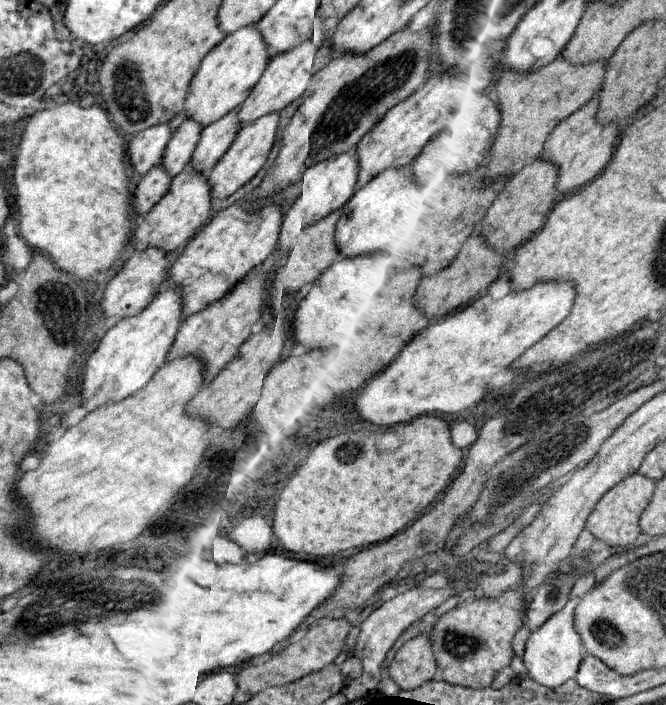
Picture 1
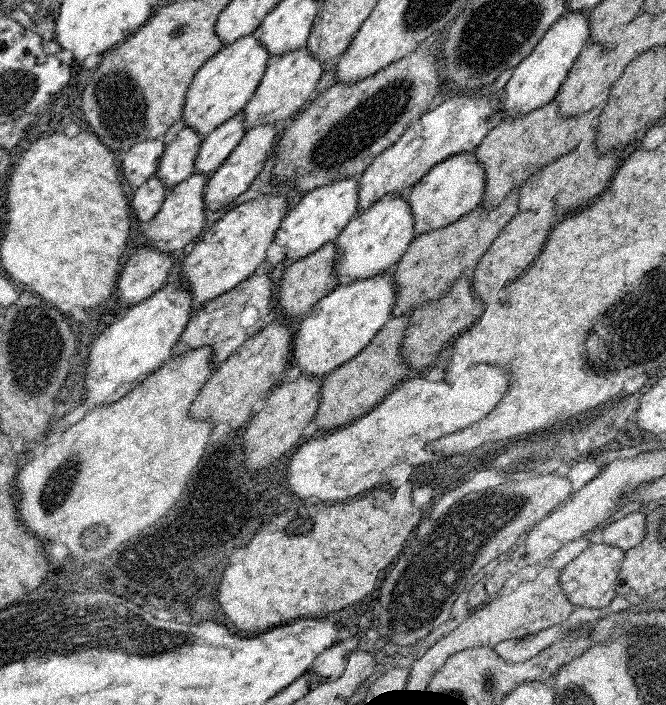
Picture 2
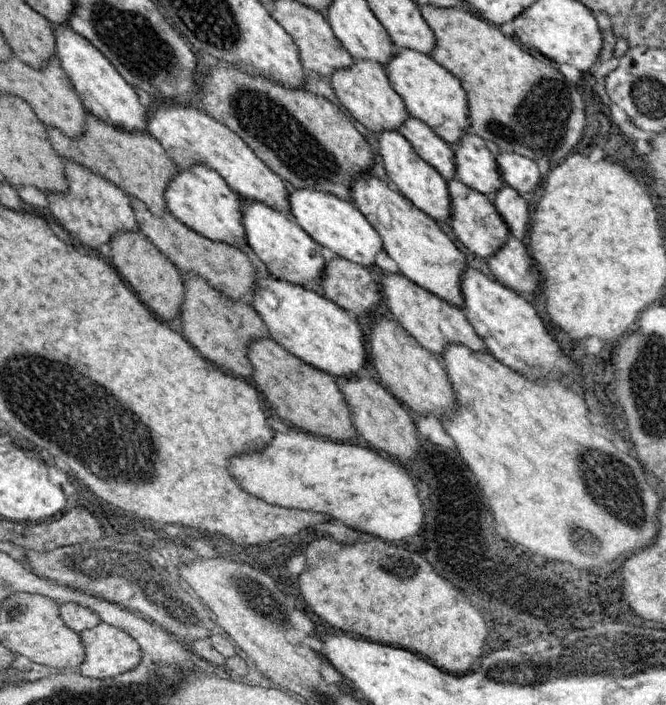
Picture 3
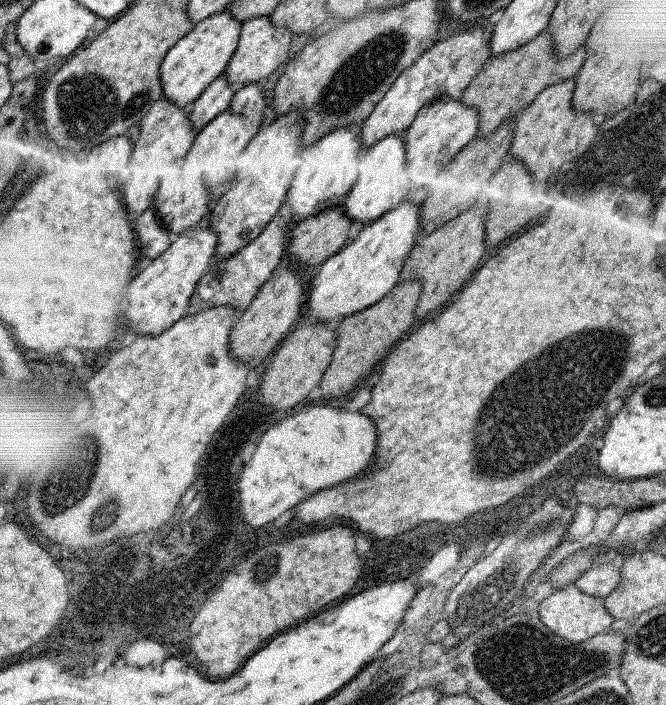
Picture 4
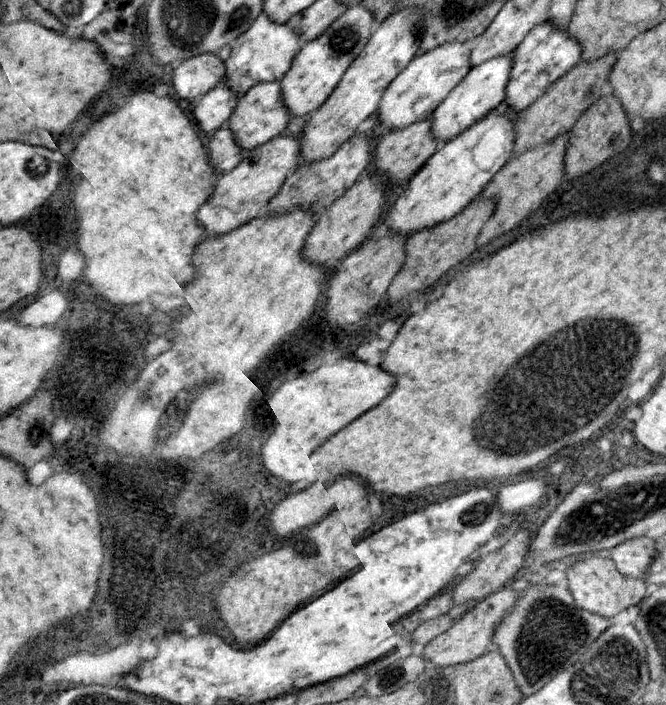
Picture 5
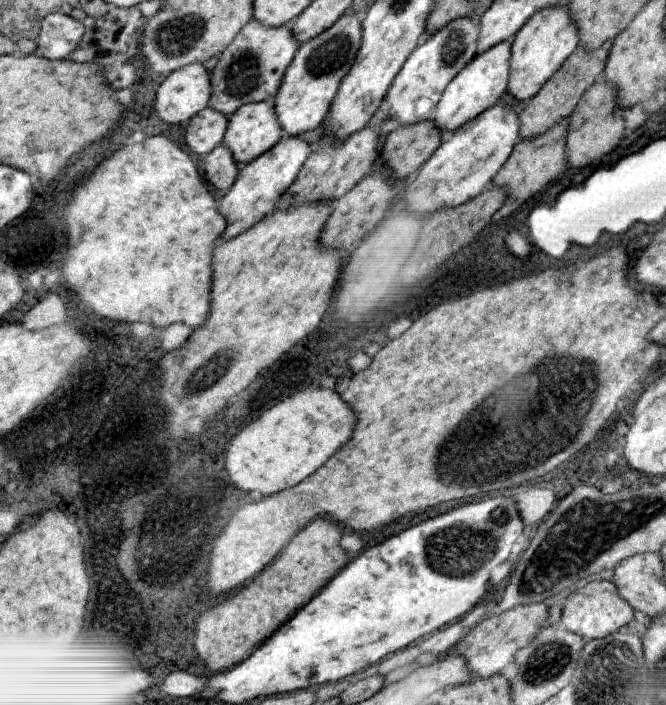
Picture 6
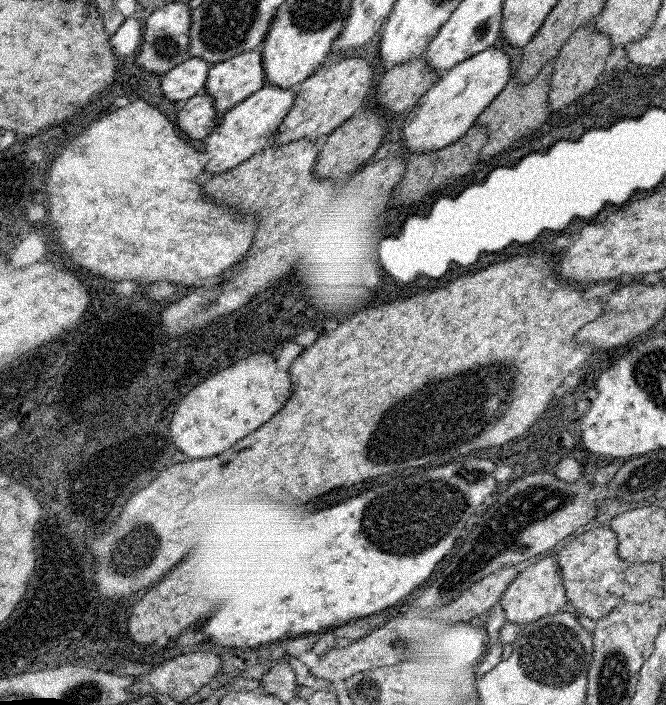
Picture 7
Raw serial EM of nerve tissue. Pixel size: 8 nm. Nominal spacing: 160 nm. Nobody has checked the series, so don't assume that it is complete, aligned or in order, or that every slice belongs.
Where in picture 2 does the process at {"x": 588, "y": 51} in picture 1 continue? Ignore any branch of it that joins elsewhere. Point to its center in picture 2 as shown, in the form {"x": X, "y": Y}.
{"x": 591, "y": 83}

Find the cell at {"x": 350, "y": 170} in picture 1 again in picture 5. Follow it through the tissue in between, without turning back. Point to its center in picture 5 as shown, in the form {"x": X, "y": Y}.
{"x": 413, "y": 96}

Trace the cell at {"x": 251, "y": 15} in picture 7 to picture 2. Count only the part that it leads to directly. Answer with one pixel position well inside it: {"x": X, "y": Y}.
{"x": 177, "y": 163}

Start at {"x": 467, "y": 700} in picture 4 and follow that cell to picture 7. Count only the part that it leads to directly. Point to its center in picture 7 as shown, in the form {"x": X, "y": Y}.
{"x": 398, "y": 692}

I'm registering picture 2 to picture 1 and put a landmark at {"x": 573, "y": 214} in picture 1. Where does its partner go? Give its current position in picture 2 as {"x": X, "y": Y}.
{"x": 547, "y": 272}

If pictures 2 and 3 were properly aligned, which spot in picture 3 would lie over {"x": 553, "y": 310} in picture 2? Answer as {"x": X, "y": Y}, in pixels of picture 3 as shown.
{"x": 140, "y": 380}

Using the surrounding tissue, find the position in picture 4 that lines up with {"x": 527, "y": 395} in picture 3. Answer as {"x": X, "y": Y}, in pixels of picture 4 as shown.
{"x": 131, "y": 393}

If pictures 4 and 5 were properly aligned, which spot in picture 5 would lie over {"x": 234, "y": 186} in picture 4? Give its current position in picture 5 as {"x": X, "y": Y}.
{"x": 294, "y": 127}

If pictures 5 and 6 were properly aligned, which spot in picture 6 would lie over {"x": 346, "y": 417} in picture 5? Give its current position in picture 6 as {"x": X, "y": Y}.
{"x": 337, "y": 445}

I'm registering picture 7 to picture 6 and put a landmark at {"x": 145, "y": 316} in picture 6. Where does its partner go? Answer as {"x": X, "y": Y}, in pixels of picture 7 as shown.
{"x": 104, "y": 274}

